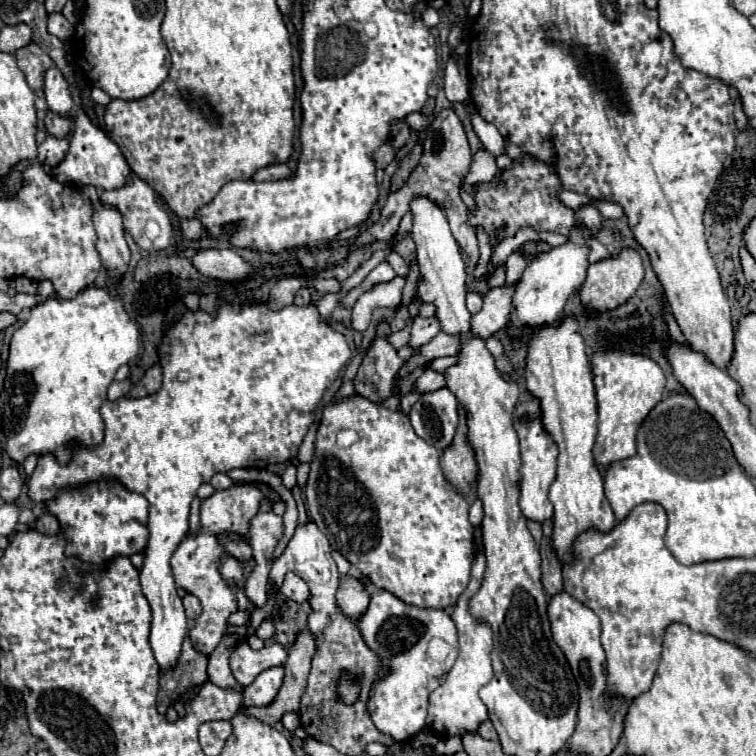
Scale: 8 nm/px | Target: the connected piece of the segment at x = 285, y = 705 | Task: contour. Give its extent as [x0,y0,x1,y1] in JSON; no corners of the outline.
[245,633,315,725]

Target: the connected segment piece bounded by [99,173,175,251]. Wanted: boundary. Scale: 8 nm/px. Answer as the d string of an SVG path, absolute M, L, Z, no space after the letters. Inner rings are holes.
M135 173L129 175L129 179L127 179L127 183L125 183L123 187L113 189L113 191L103 191L99 199L101 199L101 203L115 205L115 207L123 213L125 231L133 237L133 241L135 241L141 249L145 249L145 251L163 251L163 249L167 249L167 247L171 245L173 235L175 235L175 233L173 233L173 225L171 225L171 217L169 217L167 209L157 201L155 191L153 191L145 181L141 181ZM149 221L155 221L155 223L159 225L159 231L161 231L161 233L159 233L155 239L147 237L147 233L145 233L145 225L147 225Z

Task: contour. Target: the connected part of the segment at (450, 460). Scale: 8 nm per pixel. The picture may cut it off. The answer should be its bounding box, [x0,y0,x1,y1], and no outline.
[441,411,479,495]

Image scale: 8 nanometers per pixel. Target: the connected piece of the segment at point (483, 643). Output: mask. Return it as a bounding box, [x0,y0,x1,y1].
[427,553,493,737]

